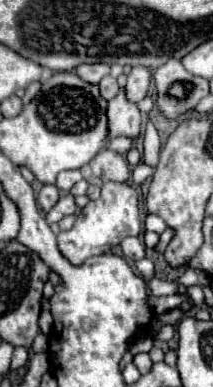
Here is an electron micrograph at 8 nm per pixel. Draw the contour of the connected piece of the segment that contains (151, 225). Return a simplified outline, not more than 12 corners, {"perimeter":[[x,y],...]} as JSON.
{"perimeter":[[147,215],[145,229],[163,233],[165,221],[157,215]]}

